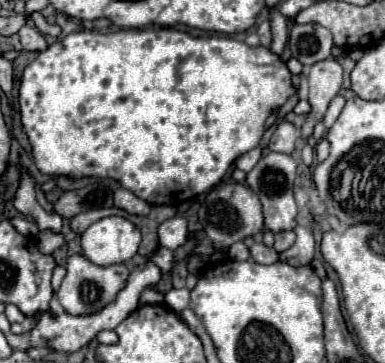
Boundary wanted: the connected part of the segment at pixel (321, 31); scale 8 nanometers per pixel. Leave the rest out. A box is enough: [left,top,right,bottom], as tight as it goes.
[288,23,332,67]

